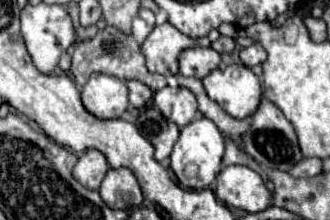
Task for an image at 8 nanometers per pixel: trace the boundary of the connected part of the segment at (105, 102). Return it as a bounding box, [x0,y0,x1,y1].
[82,73,128,119]

